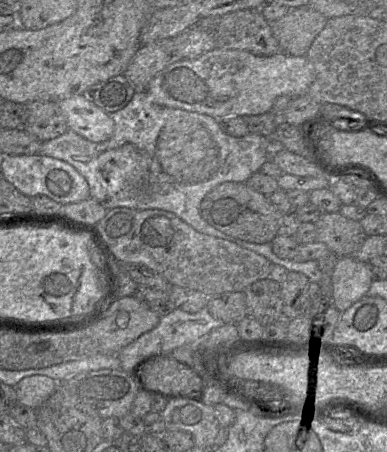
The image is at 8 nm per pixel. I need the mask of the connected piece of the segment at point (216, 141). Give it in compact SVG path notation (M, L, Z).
M136 91L124 108L110 115L114 122L114 131L108 140L91 142L74 131L67 130L54 139L42 142L39 154L65 161L73 166L86 179L90 197L107 210L126 207L171 212L200 233L234 242L262 255L272 264L280 265L288 271L304 274L309 282L319 283L321 270L317 261L296 262L279 258L273 252L271 243L257 244L229 236L211 226L200 215L200 203L212 189L223 182L245 183L270 159L264 151L264 136L249 133L243 137L232 137L222 131L219 121L215 118L196 112L159 106L150 99L146 91Z

